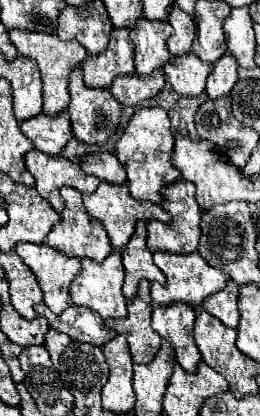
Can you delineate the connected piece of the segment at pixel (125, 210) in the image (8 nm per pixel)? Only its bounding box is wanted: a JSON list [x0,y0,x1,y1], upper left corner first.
[82,181,170,249]

